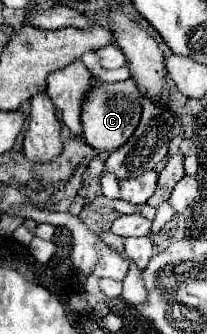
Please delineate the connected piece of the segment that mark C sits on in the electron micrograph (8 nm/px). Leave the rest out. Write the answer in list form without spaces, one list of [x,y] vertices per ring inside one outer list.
[[[132,80],[106,84],[100,82],[94,88],[90,88],[90,94],[86,94],[82,102],[82,136],[84,142],[100,152],[112,152],[120,148],[136,130],[140,120],[140,94]]]

